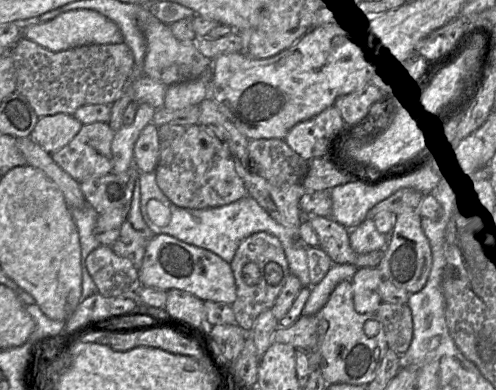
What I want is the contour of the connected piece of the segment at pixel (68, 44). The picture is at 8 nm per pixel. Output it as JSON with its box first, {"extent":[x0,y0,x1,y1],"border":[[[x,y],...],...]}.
{"extent":[21,9,123,52],"border":[[[89,9],[71,10],[44,23],[29,22],[23,24],[21,37],[27,38],[52,52],[65,51],[84,45],[123,43],[123,35],[118,25],[100,13]]]}

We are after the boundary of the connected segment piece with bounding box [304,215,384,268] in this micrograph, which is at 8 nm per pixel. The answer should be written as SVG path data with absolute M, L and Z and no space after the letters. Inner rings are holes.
M304 215L304 221L309 221L318 236L320 248L334 264L352 264L357 268L376 268L380 264L384 250L356 253L350 245L349 229L331 216Z

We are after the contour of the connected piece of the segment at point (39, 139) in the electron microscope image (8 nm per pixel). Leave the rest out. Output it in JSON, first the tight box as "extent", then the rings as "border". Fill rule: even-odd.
{"extent":[30,114,83,153],"border":[[[70,114],[48,115],[38,119],[30,138],[44,151],[53,153],[66,146],[82,126],[83,124]]]}

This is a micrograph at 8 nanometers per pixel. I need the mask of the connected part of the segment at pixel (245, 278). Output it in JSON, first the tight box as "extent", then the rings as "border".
{"extent":[230,232,290,332],"border":[[[257,232],[240,243],[230,266],[237,288],[237,297],[231,307],[237,324],[250,332],[258,316],[272,308],[285,285],[290,275],[288,261],[277,237],[267,232]]]}

